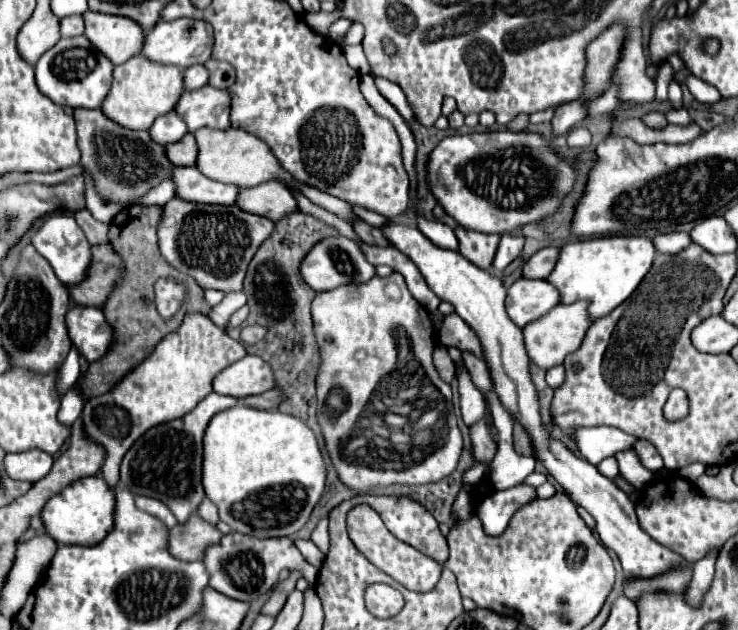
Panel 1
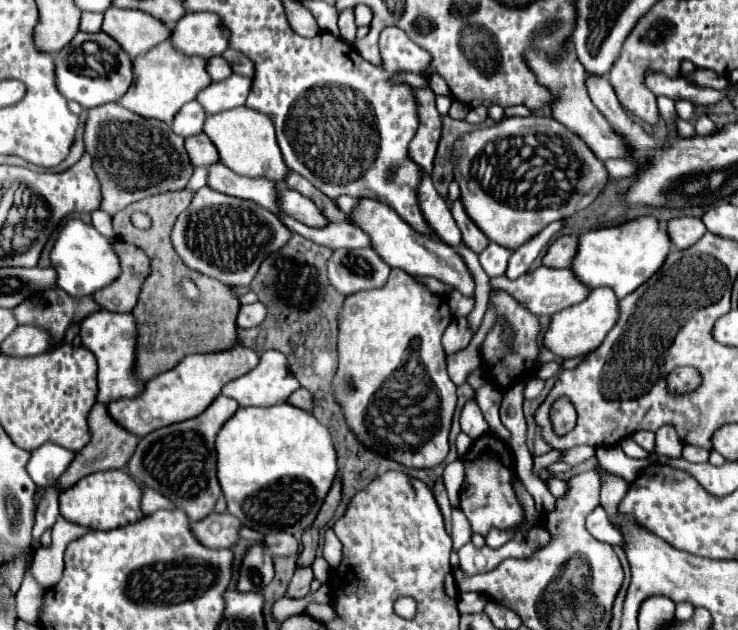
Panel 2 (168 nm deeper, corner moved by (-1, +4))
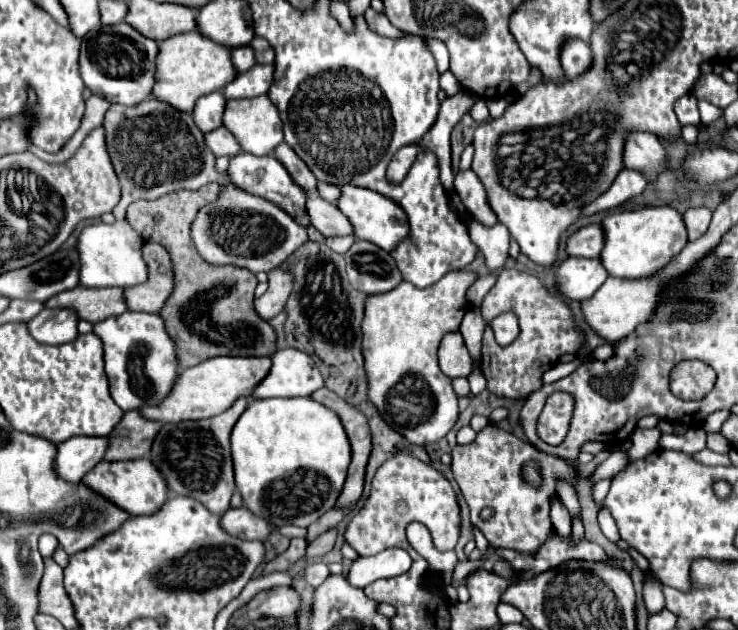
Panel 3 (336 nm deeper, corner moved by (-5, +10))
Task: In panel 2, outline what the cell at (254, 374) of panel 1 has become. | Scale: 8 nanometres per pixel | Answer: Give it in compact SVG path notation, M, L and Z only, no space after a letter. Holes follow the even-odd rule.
M265 351L253 371L223 387L223 395L235 399L241 407L267 407L285 403L299 387L287 367L287 357L279 351Z

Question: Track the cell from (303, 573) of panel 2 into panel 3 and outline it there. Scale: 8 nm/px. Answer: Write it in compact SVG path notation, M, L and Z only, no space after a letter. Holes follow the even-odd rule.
M329 529L325 533L321 533L315 541L311 541L311 545L307 547L307 557L321 557L327 551L331 551L331 547L335 545L335 529Z

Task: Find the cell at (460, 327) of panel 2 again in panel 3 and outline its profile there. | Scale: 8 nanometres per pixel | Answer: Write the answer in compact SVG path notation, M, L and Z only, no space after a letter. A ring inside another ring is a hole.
M459 331L447 333L439 347L441 371L449 377L467 377L471 371L471 357L467 353L463 335Z

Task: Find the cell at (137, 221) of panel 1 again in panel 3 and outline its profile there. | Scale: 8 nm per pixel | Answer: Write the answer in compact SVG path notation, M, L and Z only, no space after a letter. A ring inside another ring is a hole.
M209 183L197 191L175 191L155 201L133 201L127 207L127 221L137 231L137 235L145 241L159 243L169 251L173 261L173 293L165 301L159 315L165 321L167 335L175 343L177 349L177 367L179 371L197 365L215 355L255 355L269 357L275 351L275 331L269 323L257 317L253 305L253 293L257 287L257 279L251 271L239 269L233 265L207 265L197 253L189 237L191 221L199 207L215 201L219 197L221 185ZM153 217L159 217L155 221ZM219 291L219 297L217 297ZM237 297L237 307L235 307ZM185 303L187 303L187 319L185 319ZM235 323L235 327L233 327ZM219 325L219 333L217 333Z

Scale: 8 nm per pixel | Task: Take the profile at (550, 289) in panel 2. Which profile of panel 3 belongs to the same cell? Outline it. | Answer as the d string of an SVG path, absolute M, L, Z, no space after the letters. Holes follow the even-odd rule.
M567 257L557 265L555 285L557 291L571 301L589 299L607 279L607 271L599 265L599 259L575 259Z

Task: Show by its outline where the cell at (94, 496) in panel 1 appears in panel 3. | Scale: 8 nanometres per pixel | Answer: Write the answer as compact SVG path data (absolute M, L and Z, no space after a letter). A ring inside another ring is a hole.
M149 459L117 461L117 463L101 461L99 465L95 465L95 469L91 469L85 475L83 485L93 489L97 495L105 497L119 509L127 511L129 515L151 515L167 499L167 483L163 481L163 475L159 473L159 469L155 469L155 465L151 465Z

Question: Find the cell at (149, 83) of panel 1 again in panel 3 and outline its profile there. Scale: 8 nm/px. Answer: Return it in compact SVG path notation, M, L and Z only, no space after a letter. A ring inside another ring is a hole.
M197 31L173 35L161 41L155 65L155 85L151 91L153 99L167 103L181 113L191 113L195 101L201 95L221 91L223 85L227 85L235 77L235 69L229 59L229 49L207 41L207 37Z

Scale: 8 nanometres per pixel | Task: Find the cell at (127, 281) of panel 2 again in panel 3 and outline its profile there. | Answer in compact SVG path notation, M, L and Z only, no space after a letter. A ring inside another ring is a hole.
M145 243L141 247L143 259L147 263L147 281L135 287L125 287L125 301L131 311L147 311L159 313L171 295L173 271L169 253L157 243Z

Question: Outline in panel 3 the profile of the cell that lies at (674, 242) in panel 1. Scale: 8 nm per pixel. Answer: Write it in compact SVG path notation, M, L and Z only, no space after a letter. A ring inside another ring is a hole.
M705 207L687 209L683 213L683 221L685 221L687 233L689 233L689 241L695 241L695 239L699 239L707 231L709 221L711 221L711 211L705 209Z

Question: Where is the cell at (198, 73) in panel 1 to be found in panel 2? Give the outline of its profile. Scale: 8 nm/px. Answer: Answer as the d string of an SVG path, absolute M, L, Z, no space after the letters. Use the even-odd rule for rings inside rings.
M213 57L207 63L207 73L211 75L213 81L223 81L227 79L233 71L229 71L229 63L223 57Z

